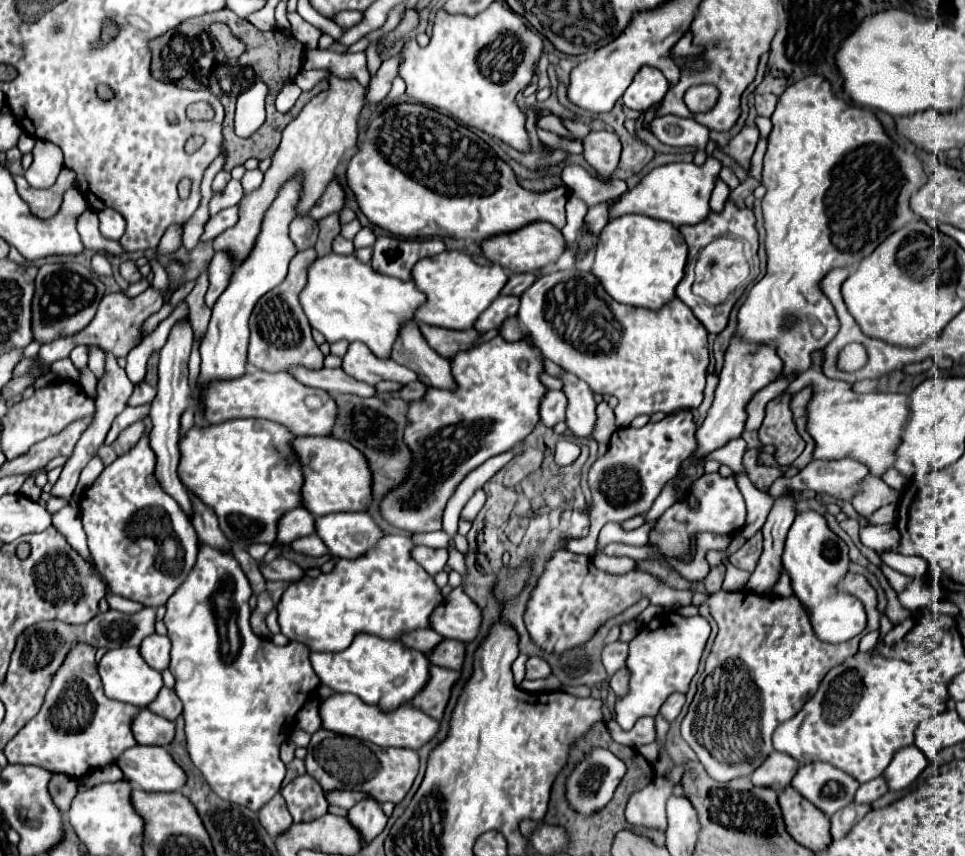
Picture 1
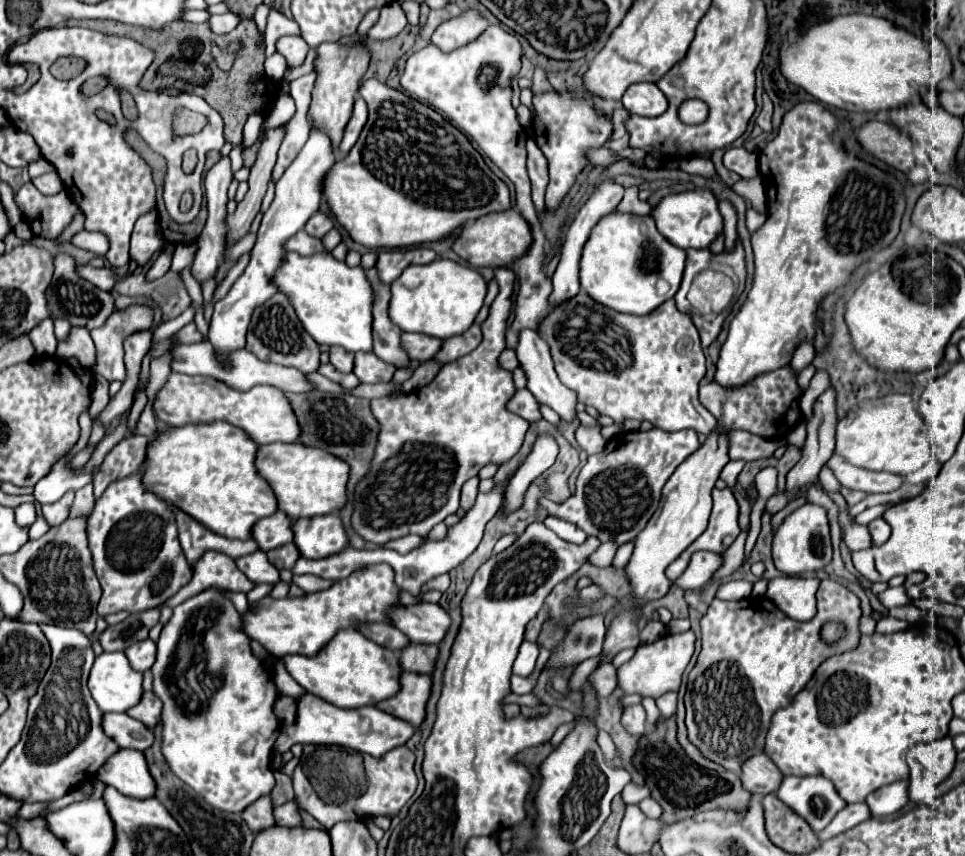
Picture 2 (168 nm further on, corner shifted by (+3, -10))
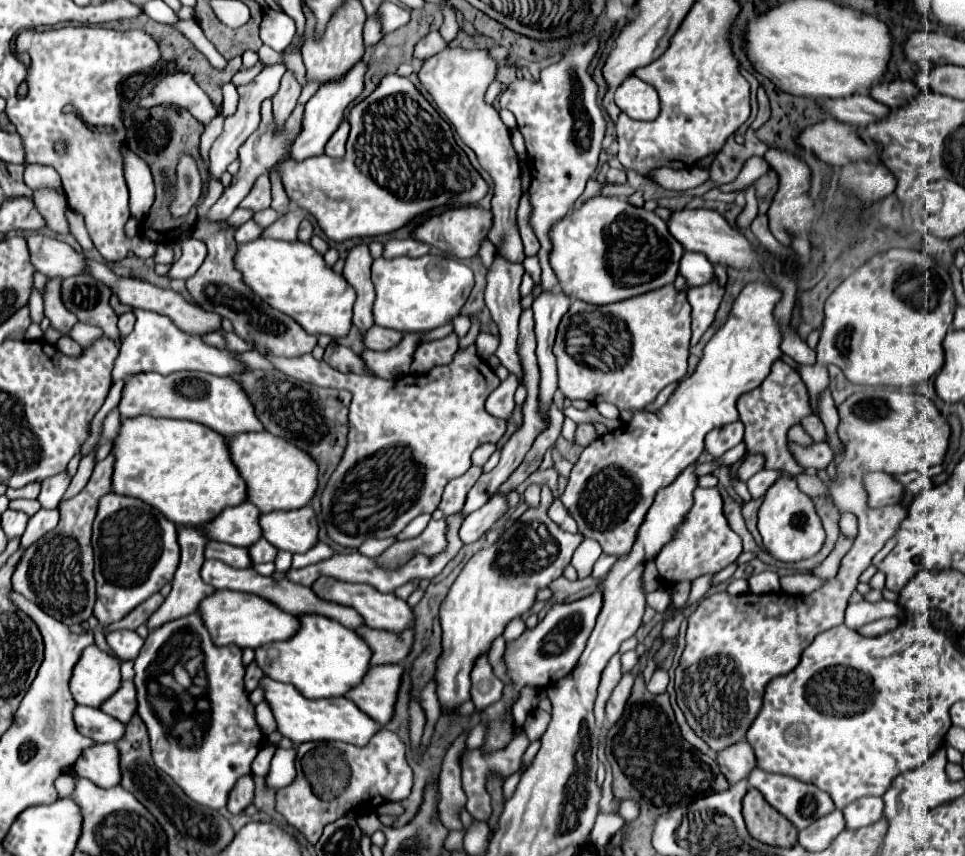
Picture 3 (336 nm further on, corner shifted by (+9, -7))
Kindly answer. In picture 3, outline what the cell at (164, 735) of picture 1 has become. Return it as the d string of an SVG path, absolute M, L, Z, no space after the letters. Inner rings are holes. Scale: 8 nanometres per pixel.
M76 705L74 721L82 735L94 739L96 743L116 743L126 733L126 725L100 709Z

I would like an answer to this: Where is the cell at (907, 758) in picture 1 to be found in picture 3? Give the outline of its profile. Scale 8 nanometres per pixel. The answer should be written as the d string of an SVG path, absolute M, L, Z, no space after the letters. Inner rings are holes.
M866 797L850 803L844 809L848 829L860 829L876 823L882 817L882 797Z

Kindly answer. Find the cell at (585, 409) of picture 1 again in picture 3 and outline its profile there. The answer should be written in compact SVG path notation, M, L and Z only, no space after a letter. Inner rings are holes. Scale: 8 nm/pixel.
M496 255L496 261L488 273L488 287L486 287L486 305L492 313L492 319L496 321L498 329L500 329L500 347L496 351L496 357L502 361L502 365L508 371L514 371L514 375L518 375L518 383L522 385L522 359L518 355L518 319L522 313L520 307L520 279L522 279L524 267L522 265L512 265L504 259L500 259Z

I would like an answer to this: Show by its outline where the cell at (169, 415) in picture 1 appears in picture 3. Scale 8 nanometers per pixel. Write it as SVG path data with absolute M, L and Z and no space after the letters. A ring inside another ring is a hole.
M178 527L178 545L180 545L180 565L178 565L178 571L174 575L174 581L172 581L172 591L170 595L164 599L164 603L160 605L160 609L150 617L148 621L148 627L154 629L166 621L172 621L172 619L178 619L178 617L184 617L184 615L190 615L194 611L198 611L202 599L214 595L214 589L210 585L206 585L202 579L200 579L200 567L204 563L204 555L202 551L206 549L206 543L210 539L206 537L206 533L202 529L196 529L196 527Z

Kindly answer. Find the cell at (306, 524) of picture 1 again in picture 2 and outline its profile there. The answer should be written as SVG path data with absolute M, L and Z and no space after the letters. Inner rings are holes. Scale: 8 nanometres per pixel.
M278 510L266 518L260 518L252 526L252 540L258 544L258 548L262 552L272 550L276 546L292 542L292 528L290 526L292 526L292 520Z

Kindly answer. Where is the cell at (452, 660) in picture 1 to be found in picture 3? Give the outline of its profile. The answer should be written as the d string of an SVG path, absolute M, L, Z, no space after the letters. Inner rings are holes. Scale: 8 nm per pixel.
M360 627L358 633L374 651L372 665L402 663L406 659L406 655L410 653L410 647L414 645L414 631L412 629L408 629L404 633L390 633L390 631Z

